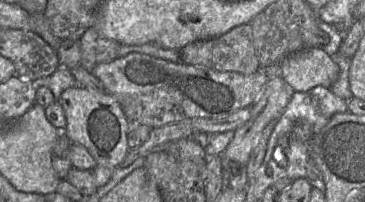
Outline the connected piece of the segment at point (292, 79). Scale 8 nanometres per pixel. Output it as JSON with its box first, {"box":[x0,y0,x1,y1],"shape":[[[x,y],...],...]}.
{"box":[280,48,339,92],"shape":[[[321,48],[305,49],[280,63],[280,76],[295,92],[321,85],[330,89],[339,76],[339,67]]]}

